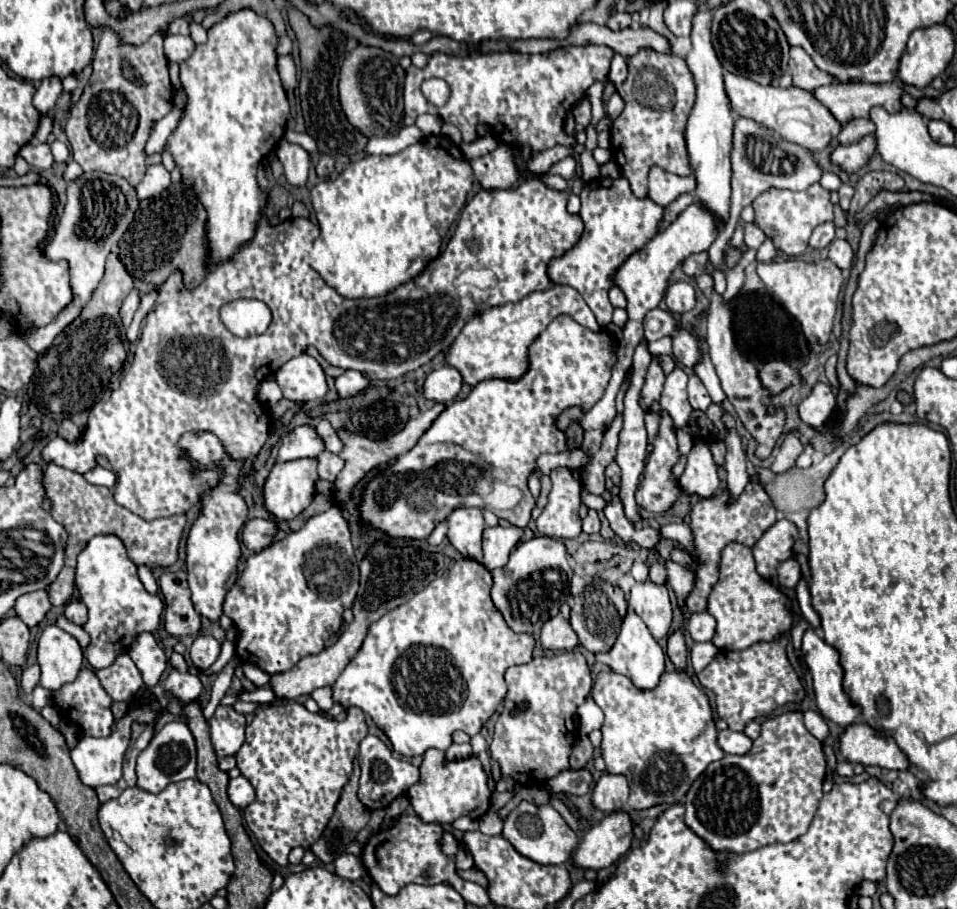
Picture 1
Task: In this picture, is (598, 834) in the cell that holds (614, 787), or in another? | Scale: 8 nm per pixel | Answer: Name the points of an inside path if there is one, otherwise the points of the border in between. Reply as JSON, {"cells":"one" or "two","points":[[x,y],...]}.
{"cells":"two","points":[[606,814],[614,813],[615,811],[629,809]]}

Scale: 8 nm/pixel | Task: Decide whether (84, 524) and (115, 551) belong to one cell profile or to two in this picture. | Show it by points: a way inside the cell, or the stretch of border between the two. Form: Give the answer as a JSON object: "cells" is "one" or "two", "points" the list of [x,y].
{"cells":"two","points":[[75,587],[76,560],[91,537],[105,533],[118,535],[123,540],[123,543],[125,543],[130,560],[138,566]]}

